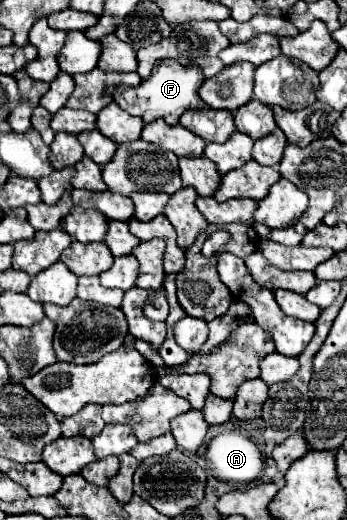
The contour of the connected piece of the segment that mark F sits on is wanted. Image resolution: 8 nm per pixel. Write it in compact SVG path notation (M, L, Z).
M160 60L156 64L156 68L152 70L152 76L142 80L142 84L138 84L136 88L114 88L112 96L114 102L128 110L132 116L140 116L146 124L156 120L156 118L164 118L168 124L178 124L178 118L186 112L186 110L198 110L204 108L204 102L198 96L198 88L204 82L204 76L200 72L200 68L186 68L176 60Z

